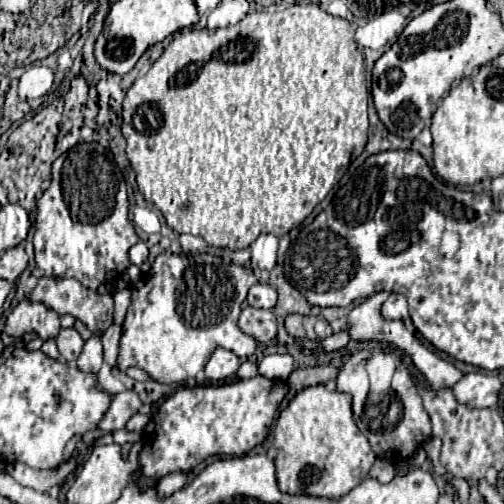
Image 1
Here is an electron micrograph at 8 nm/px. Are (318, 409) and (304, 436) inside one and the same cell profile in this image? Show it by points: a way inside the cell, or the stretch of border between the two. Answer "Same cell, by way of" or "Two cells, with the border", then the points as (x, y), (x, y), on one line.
Same cell, by way of (308, 422)

